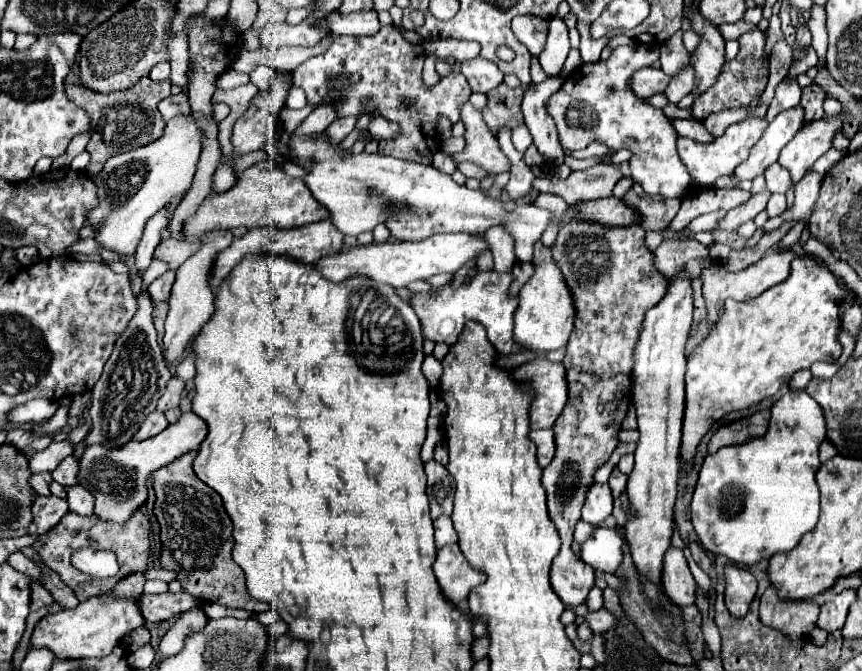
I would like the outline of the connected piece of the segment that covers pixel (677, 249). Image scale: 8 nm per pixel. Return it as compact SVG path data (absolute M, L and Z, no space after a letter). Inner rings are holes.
M668 239L654 251L654 265L666 277L678 277L678 273L690 259L706 259L706 257L708 257L708 247L694 239L688 241Z

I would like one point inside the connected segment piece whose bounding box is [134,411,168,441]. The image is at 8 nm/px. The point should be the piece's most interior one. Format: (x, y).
(155, 422)

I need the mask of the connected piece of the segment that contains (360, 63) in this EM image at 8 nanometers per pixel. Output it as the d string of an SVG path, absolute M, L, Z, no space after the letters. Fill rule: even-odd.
M392 25L382 27L376 37L356 37L356 35L340 35L330 45L330 49L318 57L308 59L300 67L292 71L292 81L306 91L308 103L318 105L324 97L330 95L328 79L348 73L358 75L360 85L352 85L342 101L336 105L338 115L358 115L364 111L378 113L388 121L396 121L402 127L402 135L394 141L382 141L380 153L392 155L400 159L410 159L418 163L430 163L432 155L440 149L440 139L436 137L434 125L440 115L446 115L452 123L460 119L460 105L469 100L472 89L462 75L460 67L456 67L452 75L440 79L434 87L426 87L422 81L422 65L424 51L420 45L410 45Z

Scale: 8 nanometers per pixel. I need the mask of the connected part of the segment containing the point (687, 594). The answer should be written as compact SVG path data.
M670 549L664 557L662 587L672 603L688 607L696 603L696 581L688 569L688 561L680 549Z

